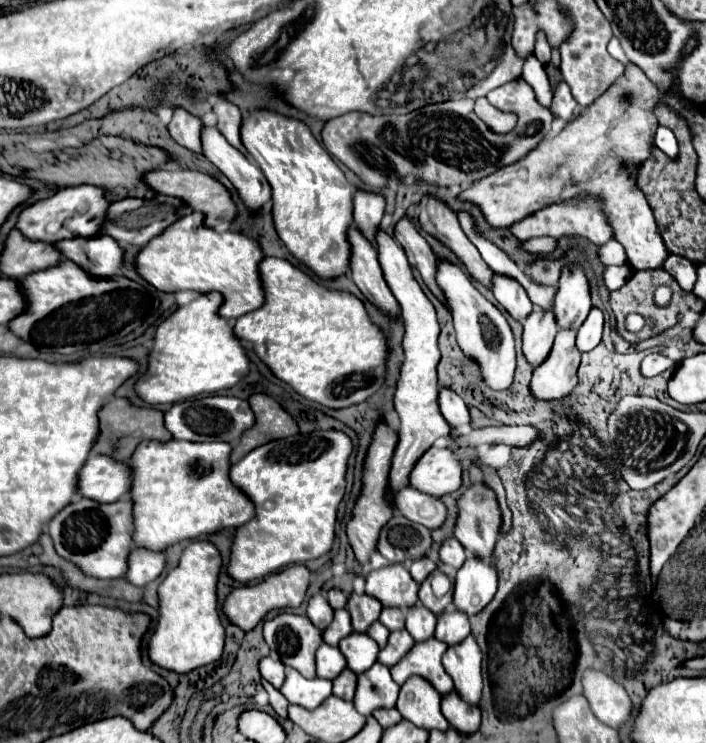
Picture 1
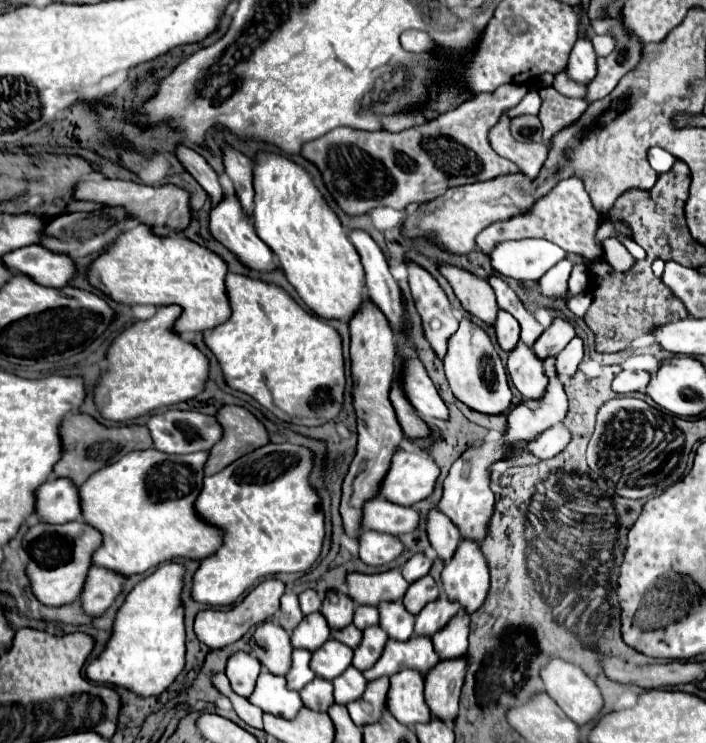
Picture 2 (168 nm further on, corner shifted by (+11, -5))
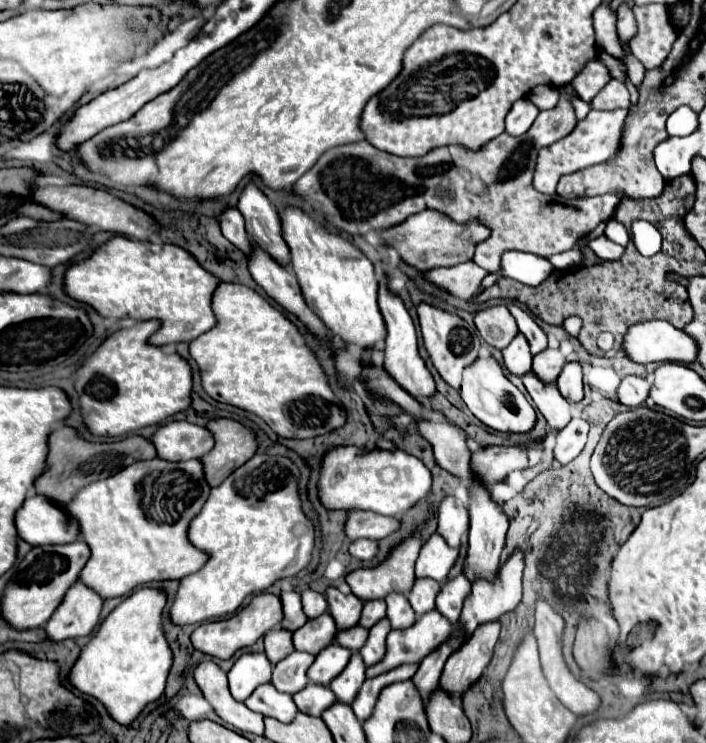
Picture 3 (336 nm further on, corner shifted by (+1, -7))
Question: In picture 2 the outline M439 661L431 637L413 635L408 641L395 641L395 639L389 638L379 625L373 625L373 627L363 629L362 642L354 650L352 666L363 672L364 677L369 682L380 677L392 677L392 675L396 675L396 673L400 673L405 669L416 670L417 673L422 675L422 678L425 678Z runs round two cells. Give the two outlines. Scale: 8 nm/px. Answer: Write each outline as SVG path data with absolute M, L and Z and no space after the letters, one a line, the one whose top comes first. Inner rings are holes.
M373 625L373 627L363 629L362 642L354 650L352 666L361 672L370 669L380 659L380 656L382 656L388 638L386 632L379 625Z
M413 635L404 642L388 638L380 659L370 669L364 671L363 675L369 682L380 677L392 677L405 669L412 669L425 678L439 661L431 637Z

